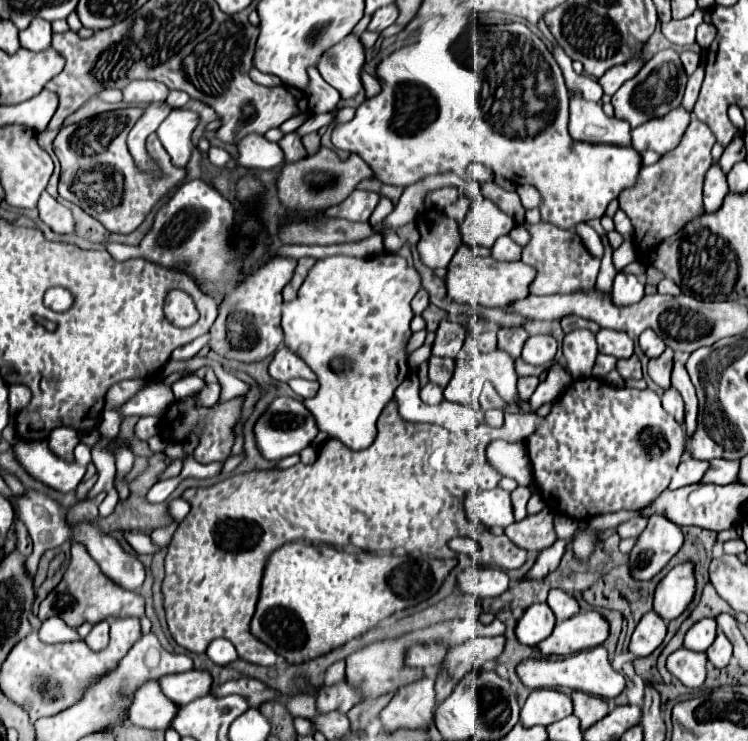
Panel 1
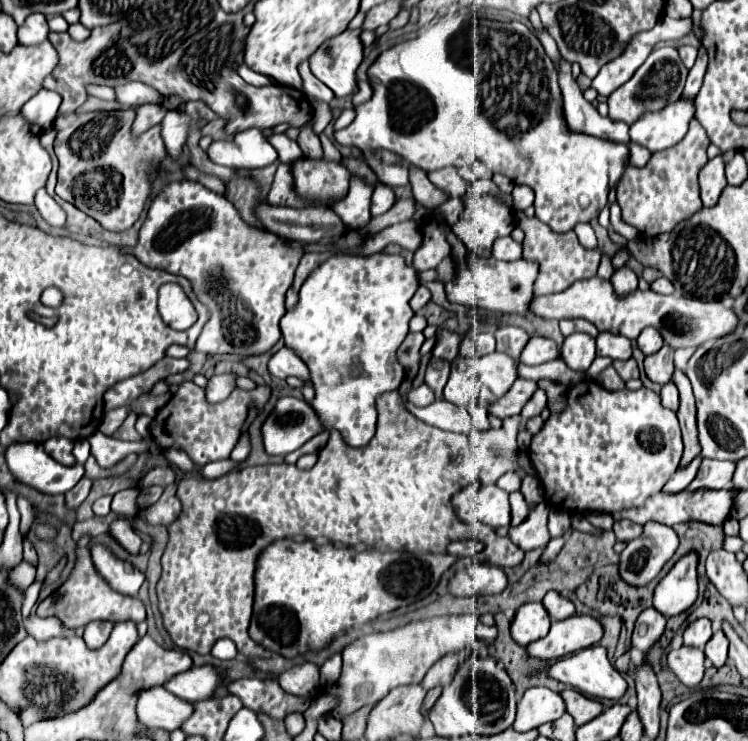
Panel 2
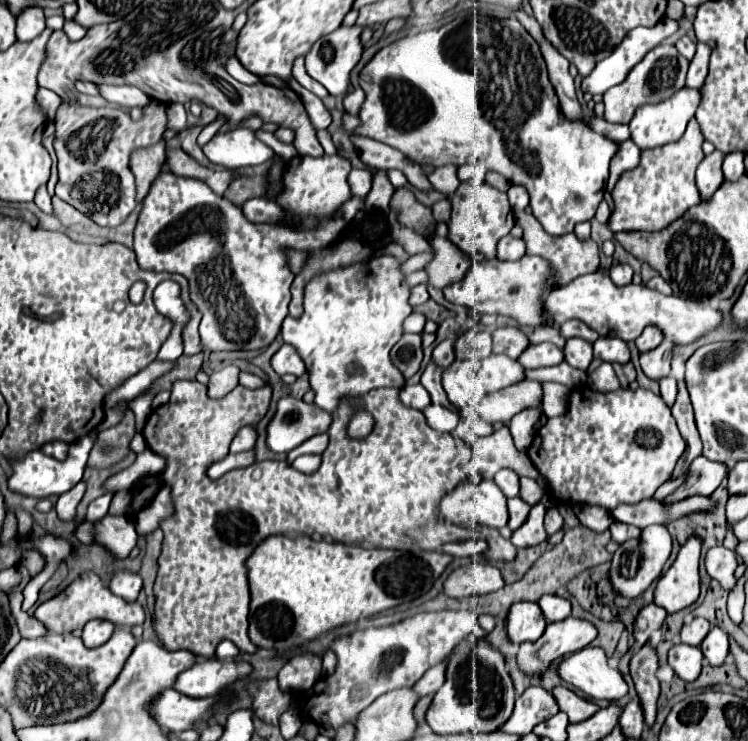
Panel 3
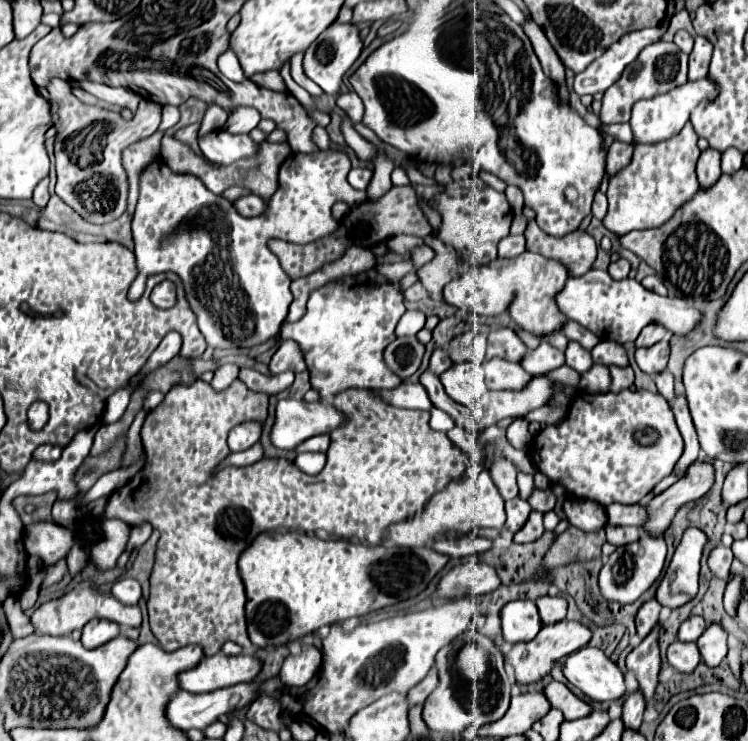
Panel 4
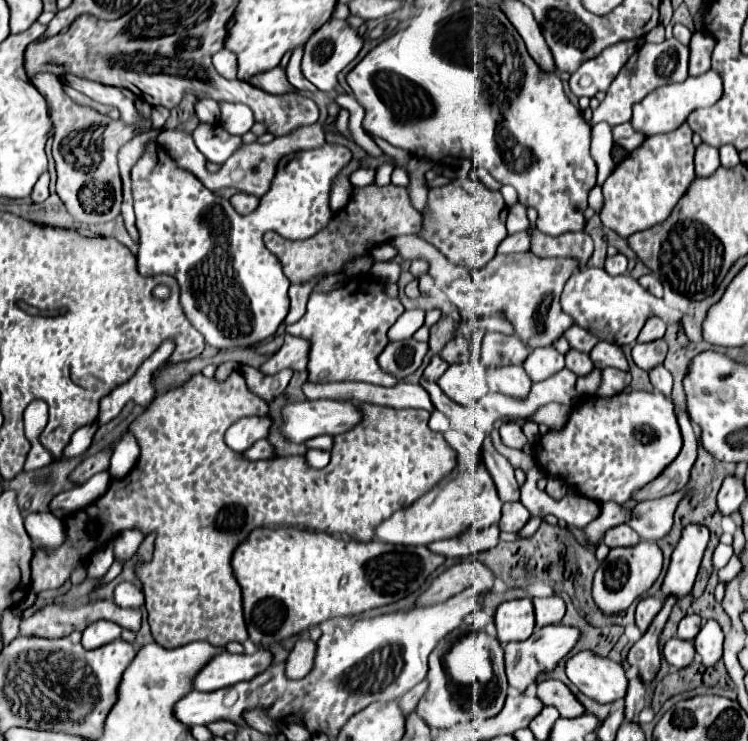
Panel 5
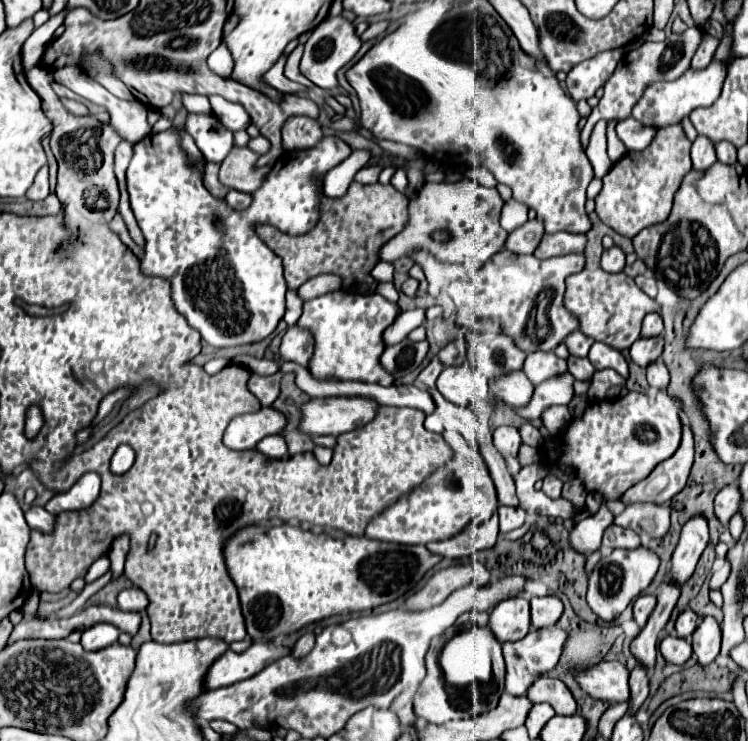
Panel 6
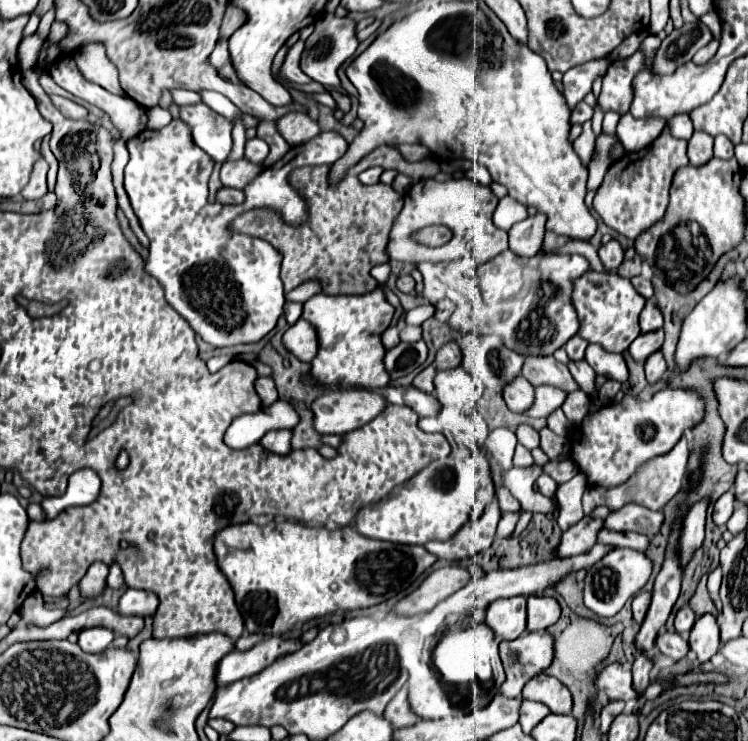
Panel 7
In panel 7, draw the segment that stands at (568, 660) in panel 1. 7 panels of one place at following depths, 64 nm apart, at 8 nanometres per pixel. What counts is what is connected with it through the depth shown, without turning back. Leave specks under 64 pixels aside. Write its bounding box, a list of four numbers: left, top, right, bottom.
[596,664,636,700]

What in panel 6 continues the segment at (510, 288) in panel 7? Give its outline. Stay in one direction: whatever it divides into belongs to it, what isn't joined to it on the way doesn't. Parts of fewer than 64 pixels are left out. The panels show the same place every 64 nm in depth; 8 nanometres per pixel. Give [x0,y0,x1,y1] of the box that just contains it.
[450,250,586,354]

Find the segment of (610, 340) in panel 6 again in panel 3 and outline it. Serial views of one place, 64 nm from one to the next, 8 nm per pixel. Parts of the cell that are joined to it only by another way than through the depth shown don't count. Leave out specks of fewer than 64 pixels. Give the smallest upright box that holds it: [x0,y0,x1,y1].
[546,270,720,344]

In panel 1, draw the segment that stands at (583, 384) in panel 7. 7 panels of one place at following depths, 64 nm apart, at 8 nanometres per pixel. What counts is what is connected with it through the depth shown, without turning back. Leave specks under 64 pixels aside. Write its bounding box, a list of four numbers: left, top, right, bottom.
[562,330,598,378]

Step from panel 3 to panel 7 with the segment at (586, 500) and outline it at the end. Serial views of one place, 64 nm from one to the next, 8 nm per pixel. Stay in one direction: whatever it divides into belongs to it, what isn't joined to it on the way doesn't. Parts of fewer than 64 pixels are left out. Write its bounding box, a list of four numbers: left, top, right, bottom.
[572,386,704,484]

